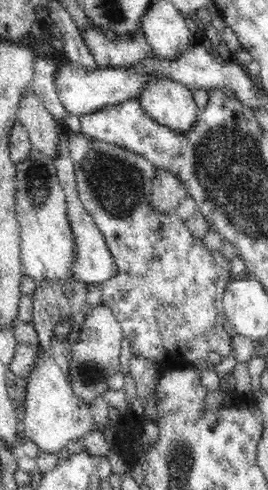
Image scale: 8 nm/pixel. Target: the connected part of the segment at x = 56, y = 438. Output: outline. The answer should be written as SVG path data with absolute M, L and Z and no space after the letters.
M41 349L35 369L27 377L25 414L21 417L21 434L24 439L35 443L39 452L58 455L71 441L85 441L91 433L99 430L91 416L90 407L82 403L70 385L68 374Z

